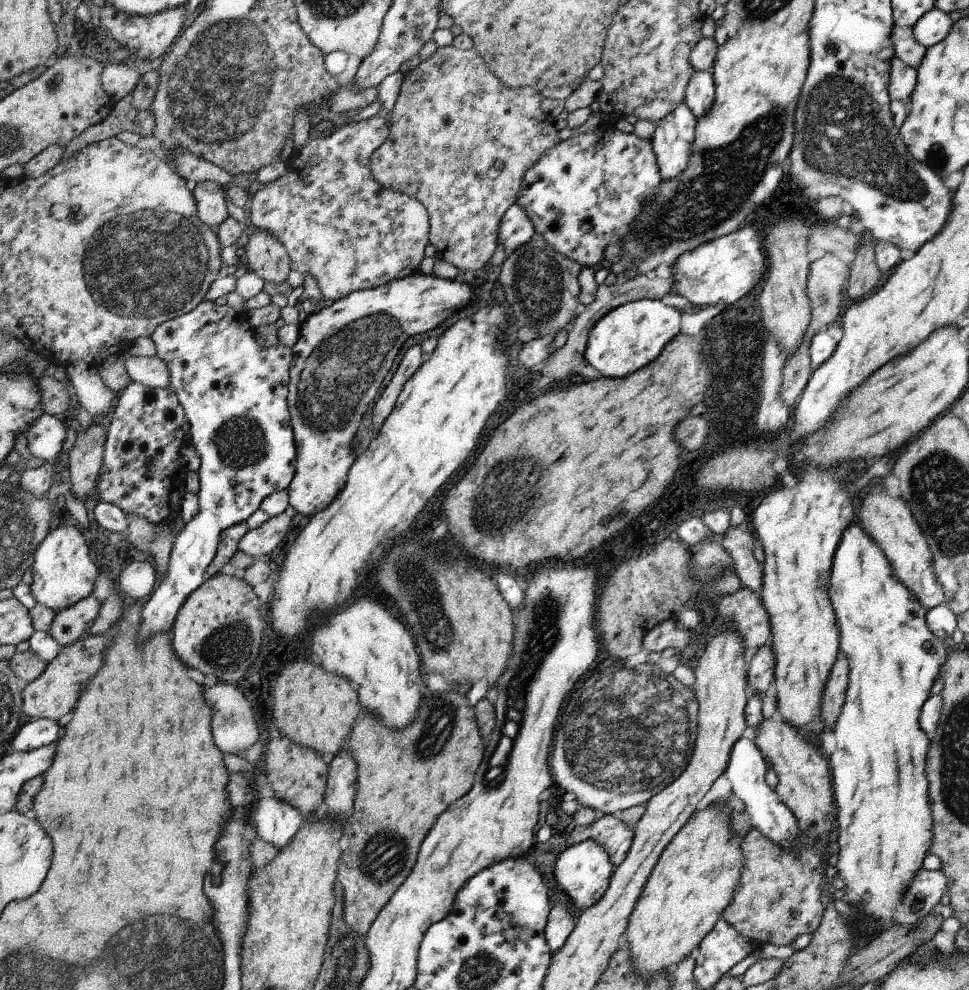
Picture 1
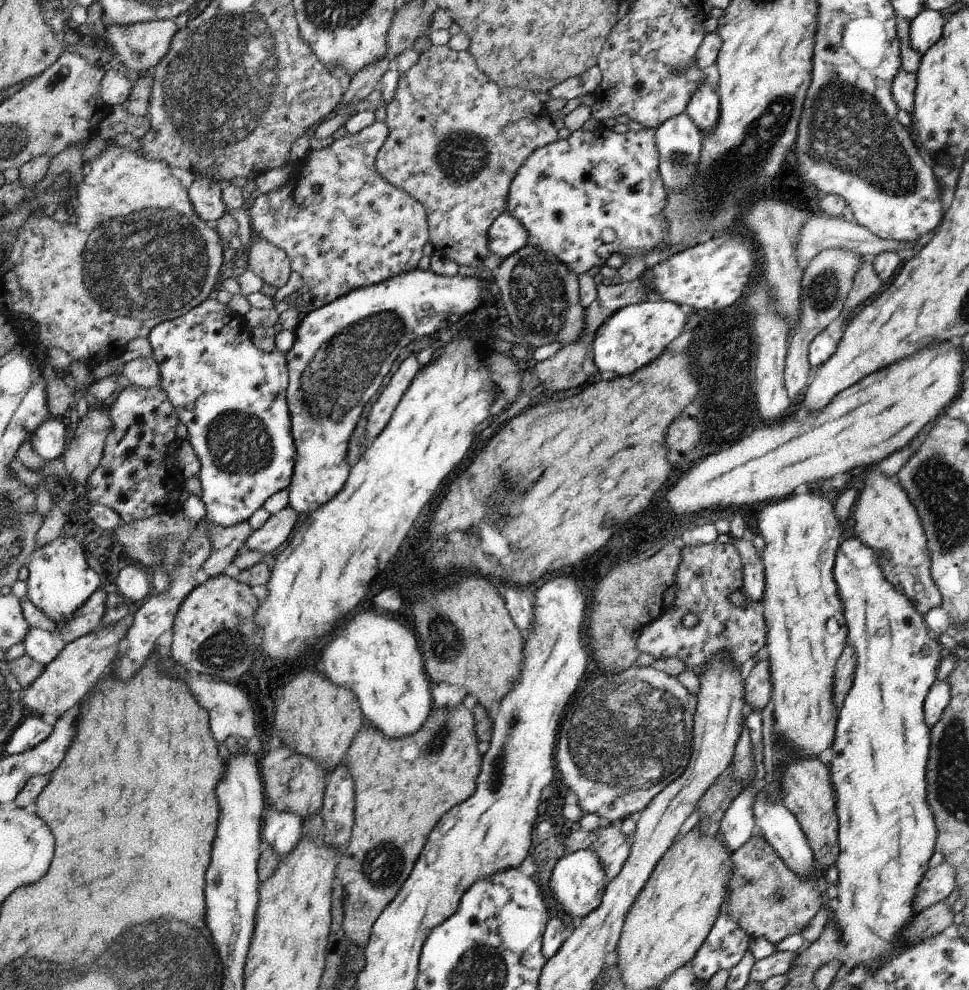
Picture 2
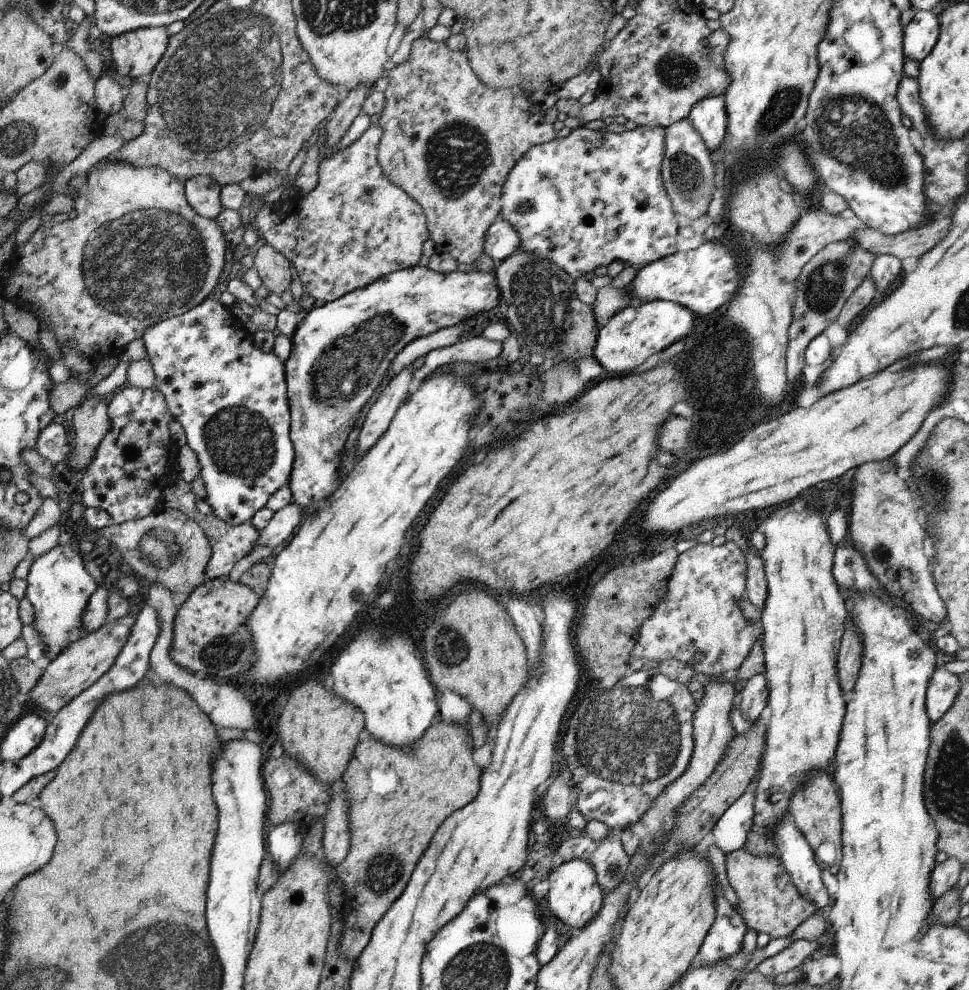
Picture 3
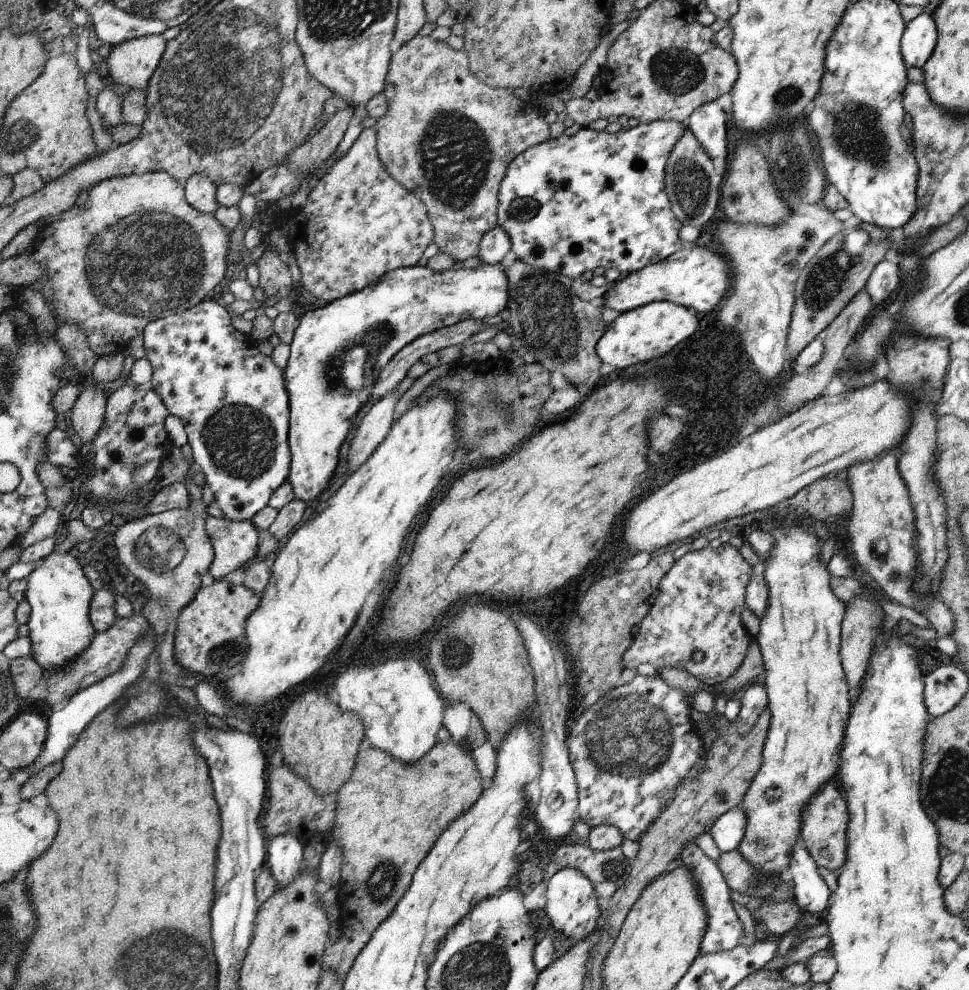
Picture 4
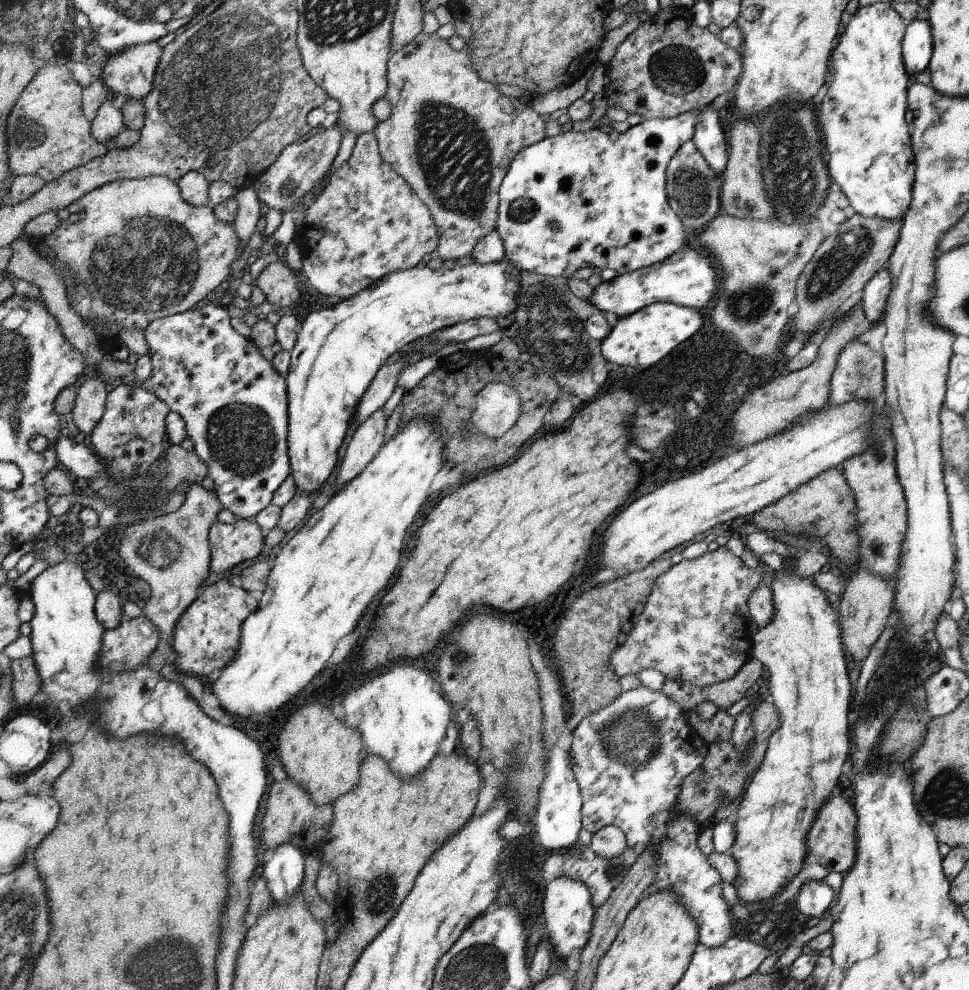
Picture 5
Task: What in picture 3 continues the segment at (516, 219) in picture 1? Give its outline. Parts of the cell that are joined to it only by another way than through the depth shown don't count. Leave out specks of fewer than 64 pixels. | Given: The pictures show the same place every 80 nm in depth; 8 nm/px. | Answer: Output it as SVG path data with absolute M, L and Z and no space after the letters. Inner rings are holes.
M498 218L487 233L484 254L499 264L519 250L520 237L515 227L508 221Z

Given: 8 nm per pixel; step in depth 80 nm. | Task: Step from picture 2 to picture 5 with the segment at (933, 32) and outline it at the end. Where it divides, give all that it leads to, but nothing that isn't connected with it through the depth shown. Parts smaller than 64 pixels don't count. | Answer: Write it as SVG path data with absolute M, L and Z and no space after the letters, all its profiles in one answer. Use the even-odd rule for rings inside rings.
M915 19L906 29L906 37L902 41L902 60L907 68L908 76L916 76L928 69L933 54L932 30L926 20Z

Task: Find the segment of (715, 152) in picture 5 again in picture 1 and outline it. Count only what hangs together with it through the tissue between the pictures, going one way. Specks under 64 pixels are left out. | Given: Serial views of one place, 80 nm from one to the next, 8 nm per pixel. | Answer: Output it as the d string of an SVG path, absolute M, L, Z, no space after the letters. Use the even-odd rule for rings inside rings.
M696 71L689 82L684 104L698 119L706 117L715 104L715 79L708 71Z

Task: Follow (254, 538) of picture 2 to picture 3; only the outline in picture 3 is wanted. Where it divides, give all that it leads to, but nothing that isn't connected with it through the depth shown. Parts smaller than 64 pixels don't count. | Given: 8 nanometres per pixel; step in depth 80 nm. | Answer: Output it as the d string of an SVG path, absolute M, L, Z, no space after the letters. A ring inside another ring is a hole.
M292 501L288 506L275 512L268 526L260 530L259 540L256 544L266 545L274 549L278 548L282 542L286 542L286 538L292 536L296 526L300 524L302 509L300 505Z

